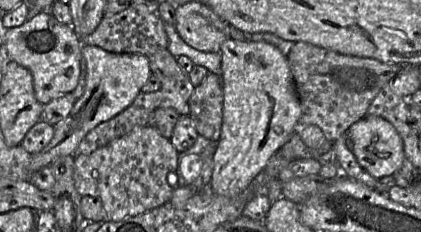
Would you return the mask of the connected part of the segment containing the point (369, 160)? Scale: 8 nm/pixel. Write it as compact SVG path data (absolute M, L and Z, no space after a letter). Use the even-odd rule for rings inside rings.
M367 114L350 126L346 133L351 150L360 166L377 179L392 176L404 160L403 140L393 125L379 116Z

